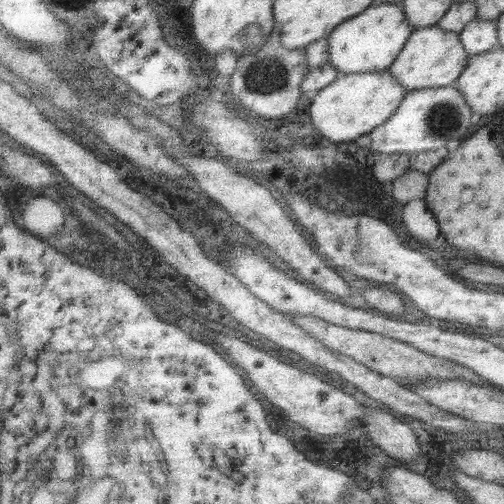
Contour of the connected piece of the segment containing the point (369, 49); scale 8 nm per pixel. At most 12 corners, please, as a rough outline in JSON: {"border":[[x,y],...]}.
{"border":[[372,4],[329,34],[344,74],[388,69],[414,30]]}

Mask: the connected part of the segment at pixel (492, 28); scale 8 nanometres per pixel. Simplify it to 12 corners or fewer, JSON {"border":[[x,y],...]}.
{"border":[[478,17],[459,32],[469,56],[499,44],[496,20]]}

